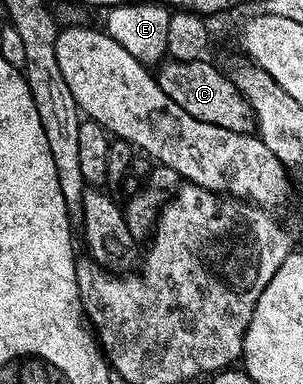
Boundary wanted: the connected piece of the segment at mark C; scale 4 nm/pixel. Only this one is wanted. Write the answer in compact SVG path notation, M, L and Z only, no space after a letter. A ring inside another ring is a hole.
M203 58L195 61L164 61L155 74L158 85L177 106L197 118L197 122L209 122L213 126L221 126L224 130L234 132L248 131L249 121L252 119L248 100L237 91L236 84L228 79L220 67L217 69L205 61Z

